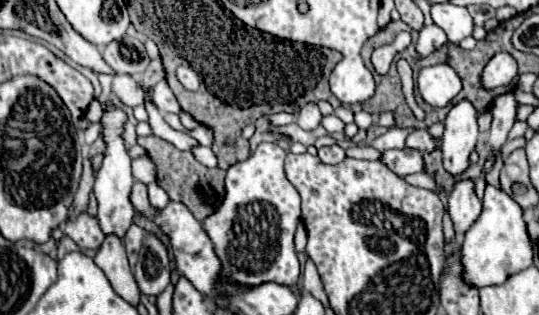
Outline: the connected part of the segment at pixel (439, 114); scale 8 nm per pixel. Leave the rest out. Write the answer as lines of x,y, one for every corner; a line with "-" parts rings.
418,98
418,102
420,102
420,106
424,108
424,112
426,112
426,116
430,118
430,126
432,124
436,124
436,122
444,122
444,118
446,118
446,114
448,114
448,110
446,108
430,108
430,106
426,106
426,102
422,102
420,98

